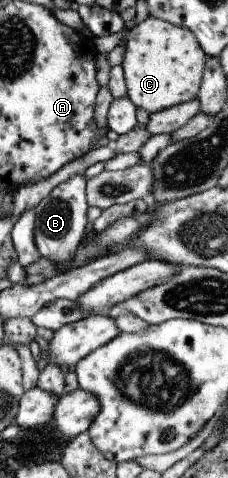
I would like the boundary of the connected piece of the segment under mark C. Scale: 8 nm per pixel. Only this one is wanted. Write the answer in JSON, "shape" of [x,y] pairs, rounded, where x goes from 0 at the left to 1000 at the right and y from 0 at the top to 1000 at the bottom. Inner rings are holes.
{"shape":[[[654,36],[557,67],[544,90],[535,159],[553,201],[596,226],[671,238],[860,207],[908,117],[829,61]]]}

